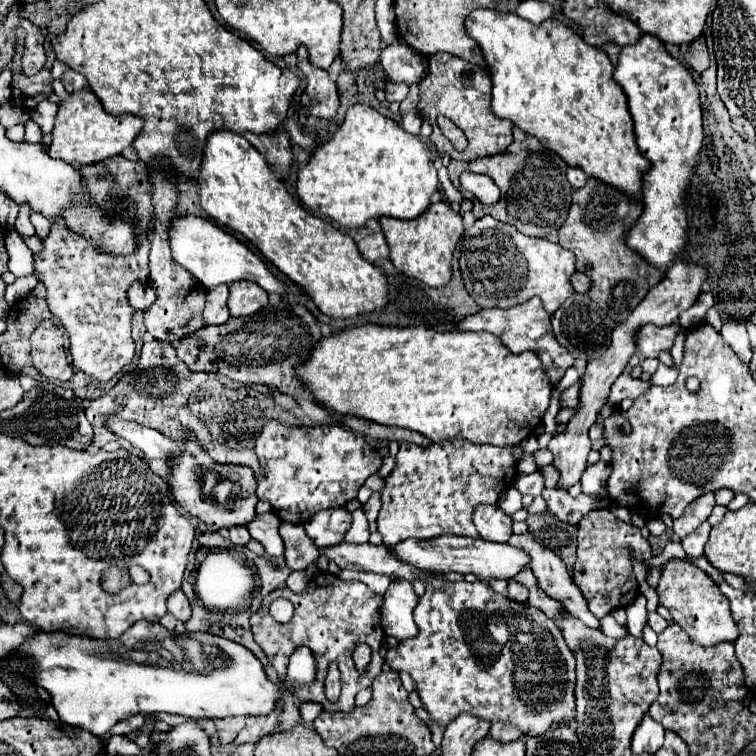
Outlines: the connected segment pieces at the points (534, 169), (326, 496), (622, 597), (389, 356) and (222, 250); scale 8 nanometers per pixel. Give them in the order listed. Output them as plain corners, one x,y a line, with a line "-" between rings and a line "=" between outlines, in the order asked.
528,136
522,142
512,142
512,146
506,148
504,152
482,158
482,160
472,160
472,162
450,160
448,164
450,180
460,192
462,192
462,186
458,182
458,176
464,170
486,174
500,188
500,202
496,206
472,208
476,218
482,218
486,214
494,216
500,222
516,226
518,232
526,236
548,236
558,232
558,228
564,224
568,208
570,208
570,194
572,194
570,182
566,180
566,168
568,164
556,152
550,152
548,148
544,148
534,136
=
272,420
256,440
256,454
260,460
258,500
268,500
276,516
292,524
304,524
320,510
354,500
364,480
382,464
380,454
362,436
334,424
286,426
=
592,510
578,522
578,552
572,580
596,618
606,616
618,606
628,606
636,598
638,584
630,564
630,550
634,550
638,560
652,556
650,542
642,538
640,528
618,520
610,510
=
366,324
366,326
340,330
332,336
324,336
314,346
314,352
310,352
310,358
306,358
306,364
298,364
298,368
294,368
294,370
298,372
298,378
302,380
302,384
306,384
306,388
310,388
310,392
314,392
314,400
318,400
318,404
322,404
324,408
330,408
338,414
360,416
360,418
366,418
370,422
384,424
384,426
408,428
408,430
424,434
432,442
464,438
464,440
474,442
474,444
486,444
488,442
488,444
496,444
496,446
516,446
524,438
534,434
534,430
536,430
534,426
538,426
542,422
542,416
544,416
546,408
550,406
550,396
552,396
552,386
548,382
548,376
542,370
542,364
540,364
538,356
534,356
534,352
512,354
508,348
502,348
502,342
494,334
486,334
486,332
458,332
458,330
434,332
426,326
394,328
394,326
374,326
374,324
370,326
370,324
=
180,216
178,220
172,220
170,248
172,248
172,258
178,264
182,264
194,278
198,278
208,290
218,284
232,284
238,280
248,280
248,282
256,282
268,294
282,296
286,292
286,284
278,280
252,250
248,250
234,236
226,234
214,222
204,220
200,216

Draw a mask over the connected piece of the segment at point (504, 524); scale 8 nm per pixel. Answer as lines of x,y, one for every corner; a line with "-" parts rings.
480,504
474,510
474,526
484,540
508,542
512,536
512,518
498,504

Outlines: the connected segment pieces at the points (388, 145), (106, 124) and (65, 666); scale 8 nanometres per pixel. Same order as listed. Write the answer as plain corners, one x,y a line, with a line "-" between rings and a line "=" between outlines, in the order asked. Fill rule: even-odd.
354,104
348,108
342,126
336,130
332,140
320,144
310,156
308,164
298,170
296,192
304,206
318,216
328,216
340,226
360,228
370,218
402,218
410,220
420,216
430,206
430,196
438,188
434,154
414,134
406,132
398,122
382,116
372,106
=
82,88
78,92
72,92
66,102
58,106
54,130
52,130
52,142
48,146
50,158
58,158
64,162
78,162
78,164
94,164
104,160
106,156
120,154
126,146
132,144
136,134
142,128
142,120
138,116
122,114
122,116
110,116
100,100
92,94
90,88
=
140,622
134,624
118,640
94,640
86,636
68,636
62,632
38,632
18,652
28,654
36,664
34,684
46,688
52,694
52,704
62,722
88,730
94,736
108,732
116,722
134,714
182,714
188,718
228,718
228,716
266,716
282,700
282,694
294,692
296,686
306,686
316,680
316,658
310,648
298,646
288,662
286,676
276,684
272,682
260,660
242,644
218,638
214,634
194,632
174,636
162,624
-
220,658
222,666
214,660

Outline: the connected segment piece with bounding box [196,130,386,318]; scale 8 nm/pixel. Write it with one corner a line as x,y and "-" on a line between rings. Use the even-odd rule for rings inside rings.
230,130
212,132
206,140
196,182
200,186
202,210
216,224
238,230
252,244
256,244
256,248
262,250
262,254
280,272
284,272
290,280
300,284
310,294
310,298
314,300
314,304
320,308
322,314
330,318
348,318
362,312
372,312
386,304
386,276
360,256
356,242
348,234
334,228
330,222
324,222
322,218
308,214
286,190
286,186
274,176
266,160
262,160
262,154
254,150
254,146
248,140
244,140
244,136

